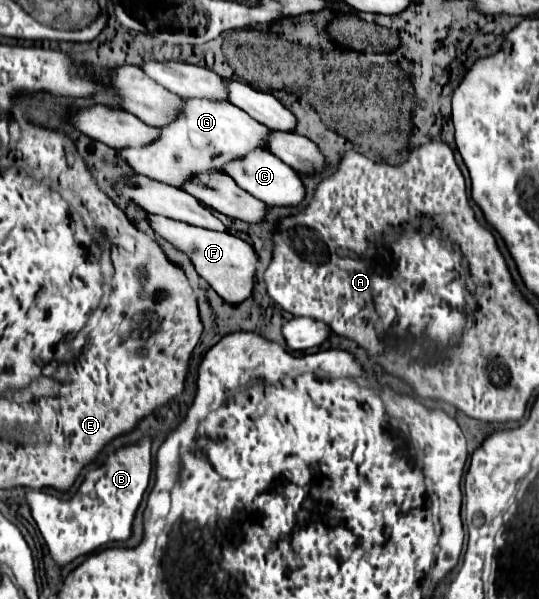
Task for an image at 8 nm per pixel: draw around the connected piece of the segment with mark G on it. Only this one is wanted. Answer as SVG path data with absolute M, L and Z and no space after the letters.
M182 98L182 108L174 116L172 124L160 128L160 136L146 144L144 148L116 148L128 166L146 174L154 180L166 182L170 186L180 188L182 182L198 176L204 170L218 170L228 160L240 158L254 148L264 148L264 140L268 136L268 128L254 118L250 118L244 110L232 106L226 100L188 100Z

